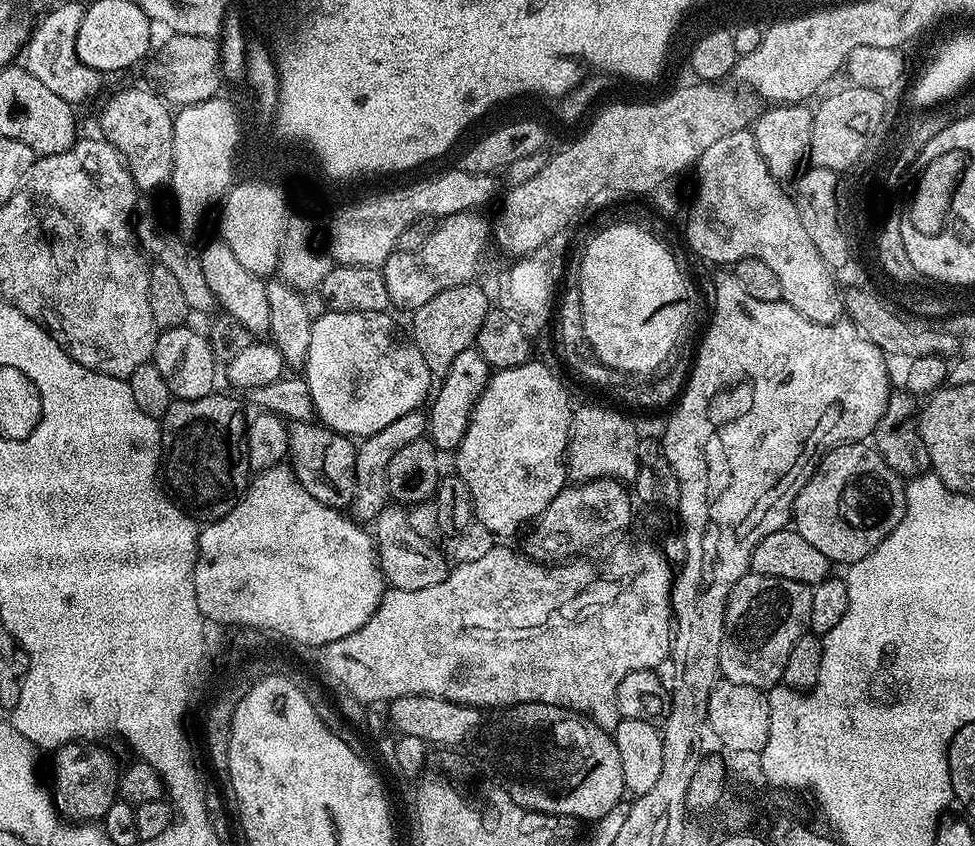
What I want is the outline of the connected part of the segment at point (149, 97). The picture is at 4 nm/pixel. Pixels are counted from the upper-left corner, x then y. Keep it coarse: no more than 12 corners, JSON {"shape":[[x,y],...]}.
{"shape":[[124,88],[100,112],[141,193],[172,178],[174,112]]}

